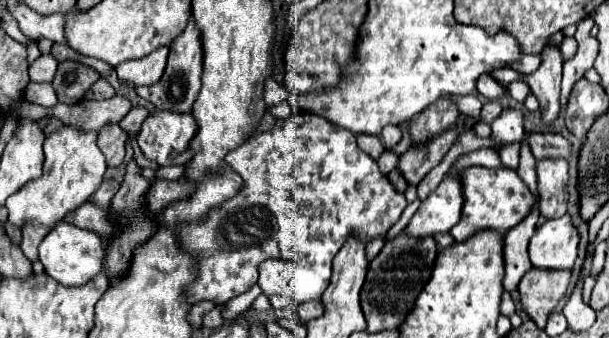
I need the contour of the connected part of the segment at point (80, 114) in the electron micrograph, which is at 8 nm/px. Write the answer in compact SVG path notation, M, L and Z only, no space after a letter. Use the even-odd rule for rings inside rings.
M111 97L111 99L103 99L103 101L95 101L95 99L83 99L75 105L63 105L57 103L53 109L45 109L37 103L29 103L25 101L21 115L19 117L31 117L31 119L41 119L45 115L51 115L55 119L61 119L65 125L71 125L75 129L81 131L95 131L99 133L105 125L109 123L119 123L131 109L131 103L125 97Z

